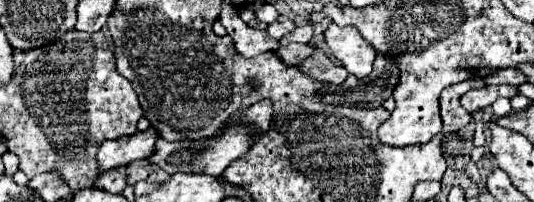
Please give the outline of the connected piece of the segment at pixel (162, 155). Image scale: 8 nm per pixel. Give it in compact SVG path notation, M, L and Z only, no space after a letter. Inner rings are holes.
M261 100L255 102L253 106L235 112L225 128L215 134L213 138L205 138L205 140L179 140L179 142L167 142L167 140L157 140L155 152L149 160L153 160L153 164L161 166L167 174L175 174L175 172L203 172L209 176L221 176L223 170L237 158L245 156L251 148L251 144L259 138L259 134L265 134L271 126L271 118L273 118L273 104L269 100Z

